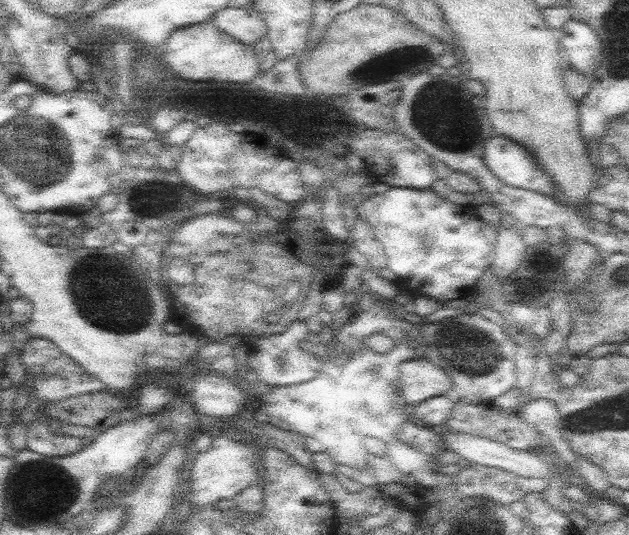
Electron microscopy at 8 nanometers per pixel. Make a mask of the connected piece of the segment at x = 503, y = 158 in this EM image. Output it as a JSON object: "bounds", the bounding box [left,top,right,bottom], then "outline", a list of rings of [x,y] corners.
{"bounds":[484,136,555,196],"outline":[[[492,136],[484,145],[484,160],[504,184],[555,196],[552,177],[534,162],[534,157],[507,136]]]}

